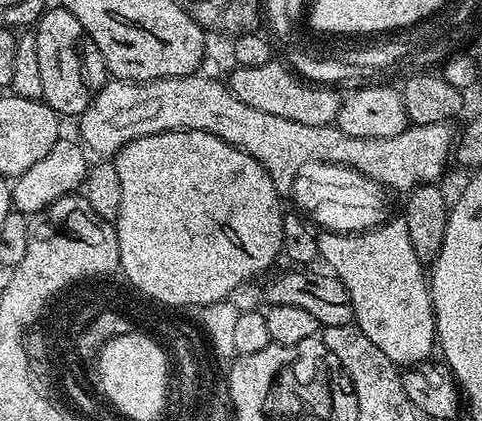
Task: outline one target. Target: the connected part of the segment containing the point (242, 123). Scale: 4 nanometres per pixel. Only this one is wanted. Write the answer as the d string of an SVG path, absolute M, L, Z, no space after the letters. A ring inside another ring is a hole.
M201 73L185 74L179 78L161 78L151 82L124 82L121 80L107 81L106 85L88 104L88 108L77 119L78 130L82 133L81 141L87 151L95 150L98 156L113 156L117 154L124 144L128 144L137 138L152 136L160 132L172 132L173 130L199 130L208 132L236 148L240 148L248 156L252 156L272 176L274 185L280 192L288 192L292 189L293 178L301 166L308 163L330 163L332 165L348 166L357 171L365 171L366 162L374 161L372 178L378 183L385 183L385 178L394 178L398 186L406 182L406 146L414 146L414 182L418 184L434 184L438 177L446 170L446 161L452 158L452 151L456 141L455 131L441 122L440 124L424 124L416 126L407 125L400 136L392 136L388 139L389 145L394 146L394 166L386 162L387 140L364 140L360 136L348 136L337 124L328 126L309 126L308 124L296 124L292 120L286 120L282 116L269 115L268 112L260 112L258 108L248 108L234 93L225 81L217 82L214 78L201 78Z

